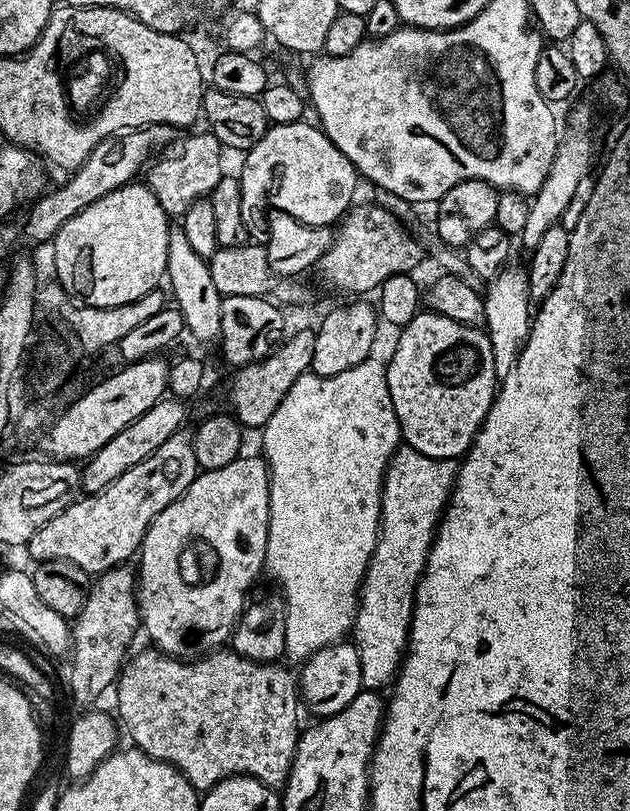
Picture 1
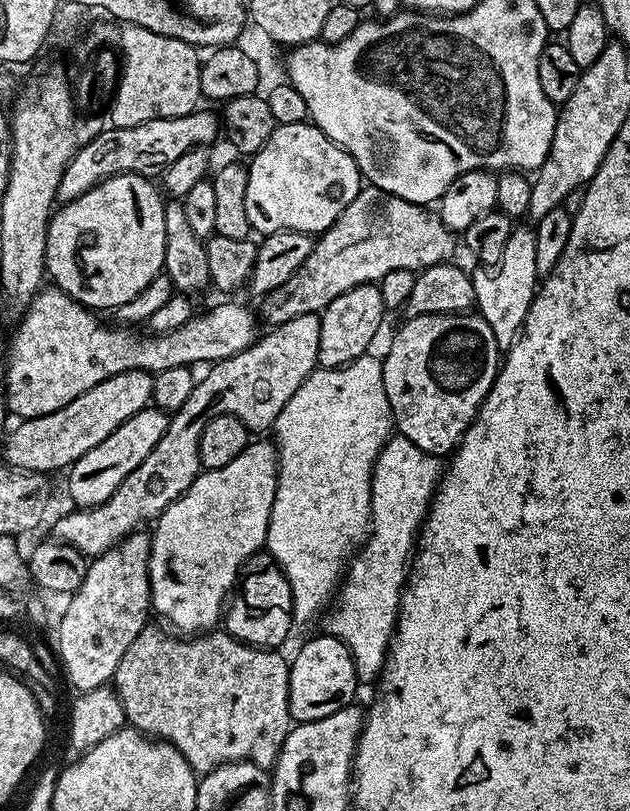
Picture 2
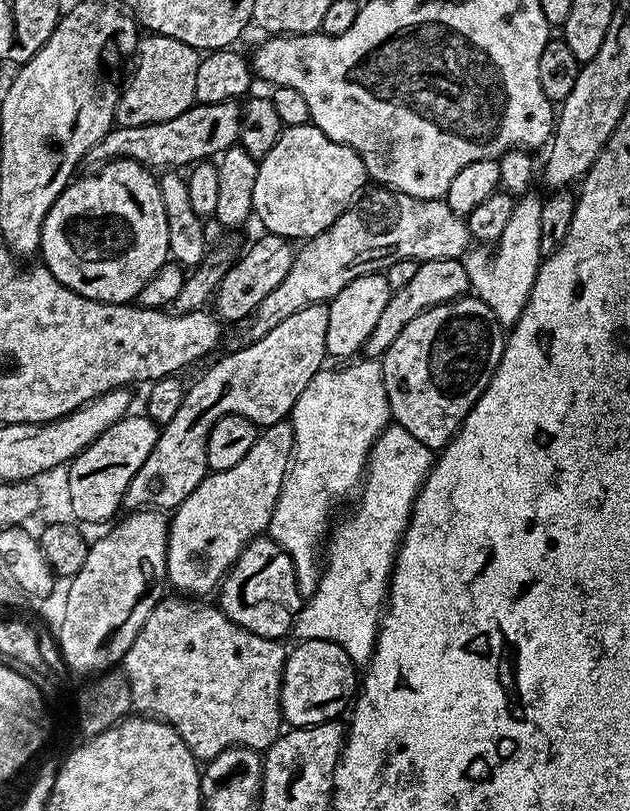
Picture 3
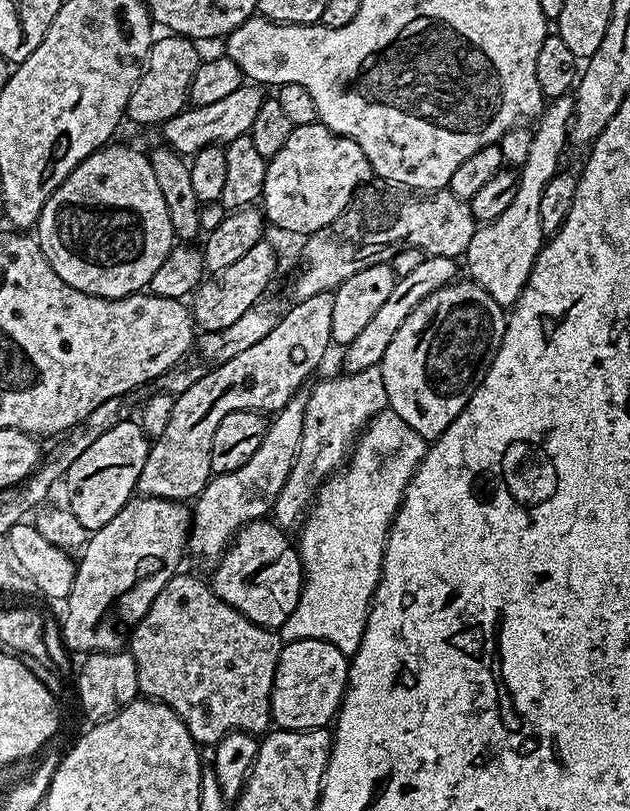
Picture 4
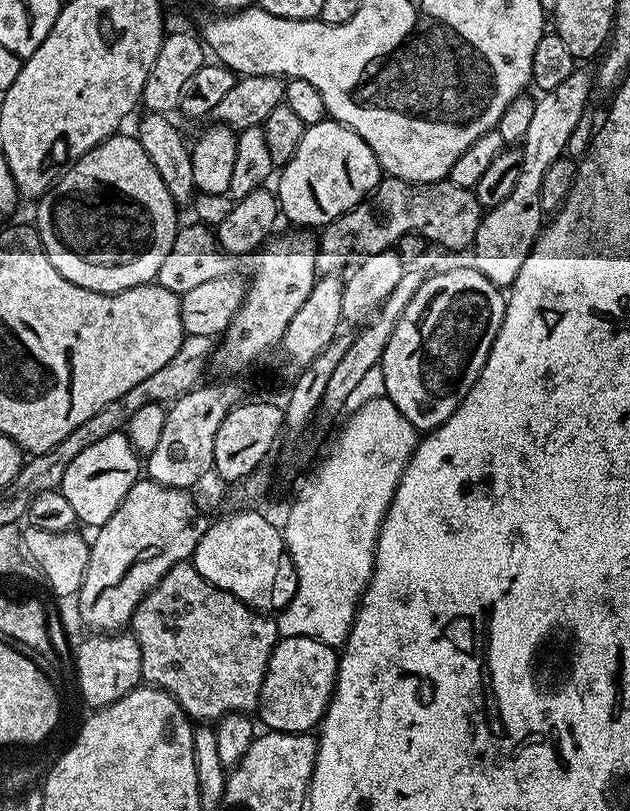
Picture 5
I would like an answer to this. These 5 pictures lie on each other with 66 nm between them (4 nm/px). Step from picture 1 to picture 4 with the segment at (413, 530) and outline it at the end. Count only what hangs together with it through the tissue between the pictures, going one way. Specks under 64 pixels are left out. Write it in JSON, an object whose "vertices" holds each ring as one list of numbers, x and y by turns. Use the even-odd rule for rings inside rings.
{"vertices":[[390,410,379,412,360,433,340,471,321,483,298,528,298,564,304,567,302,587,298,606,294,606,294,614,290,614,290,618,286,618,286,622,278,629,281,640,321,640,330,642,330,646,338,646,344,656,350,658,355,654,362,642,372,596,380,581,388,531,392,528,396,511,400,509,406,486,412,481,412,475,428,452,428,446,429,441,424,440,418,430,406,426,398,414]]}

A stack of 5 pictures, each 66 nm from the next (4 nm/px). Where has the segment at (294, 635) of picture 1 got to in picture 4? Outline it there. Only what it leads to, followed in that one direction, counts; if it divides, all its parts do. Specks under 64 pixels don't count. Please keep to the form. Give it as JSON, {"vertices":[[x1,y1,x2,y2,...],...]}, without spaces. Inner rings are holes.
{"vertices":[[379,367,339,375,315,387,313,385,308,395,300,455,270,513,271,519,285,530,291,529,291,524,296,526,301,523,322,481,340,471,366,425,388,408,386,386]]}

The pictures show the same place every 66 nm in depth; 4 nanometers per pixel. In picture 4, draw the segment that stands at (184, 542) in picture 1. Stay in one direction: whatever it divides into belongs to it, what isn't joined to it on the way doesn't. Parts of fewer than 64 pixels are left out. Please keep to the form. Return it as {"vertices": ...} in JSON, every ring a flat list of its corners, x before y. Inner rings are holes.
{"vertices":[[307,387,297,390,294,398,286,402,284,409,268,420,266,438,262,438,262,446,254,450,254,455,242,462,238,470,213,475,199,496,195,497,186,545,191,555,193,552,196,556,219,557,240,529,245,528,251,520,263,520,271,513,274,502,282,486,286,486,286,478,290,478,290,470,300,455,302,426,309,393]]}

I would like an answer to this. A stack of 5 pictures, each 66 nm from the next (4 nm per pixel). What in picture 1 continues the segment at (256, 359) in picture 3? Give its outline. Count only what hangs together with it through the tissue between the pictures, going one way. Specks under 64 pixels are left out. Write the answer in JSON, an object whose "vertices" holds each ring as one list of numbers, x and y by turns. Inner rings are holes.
{"vertices":[[311,331,296,332,292,337,290,336,277,344,274,351,259,364,247,364,245,368,236,368,233,371,232,381,228,384,228,400,232,403,231,411,245,429,263,429,270,414,274,414,274,410,278,408,278,402,286,396,286,390,290,390,290,386,298,382,300,375,312,367,313,333],[184,430,175,432,170,438,166,438,166,442,162,442,162,446,158,446,158,450,154,450,154,454,138,462,138,466,130,466,130,470,126,470,122,478,110,482,110,486,106,486,100,492,81,495,81,500,73,499,68,502,73,504,65,503,59,510,53,511,52,517,29,536,26,551,33,556,33,561,74,562,74,566,82,566,82,570,89,574,99,574,121,567,131,556,133,559,139,553,140,543,144,540,144,535,147,534,154,518,158,518,158,514,162,514,166,506,173,504,188,489,197,474,191,435]]}

